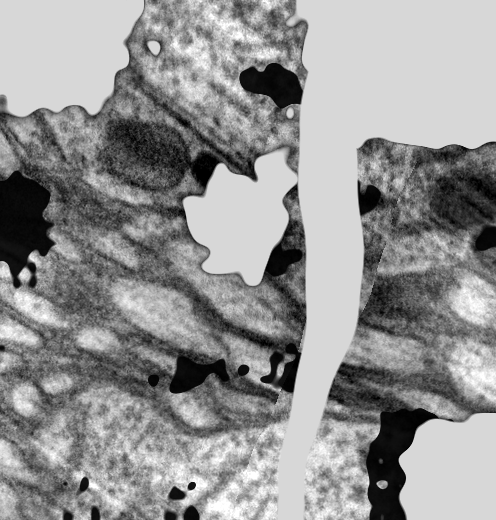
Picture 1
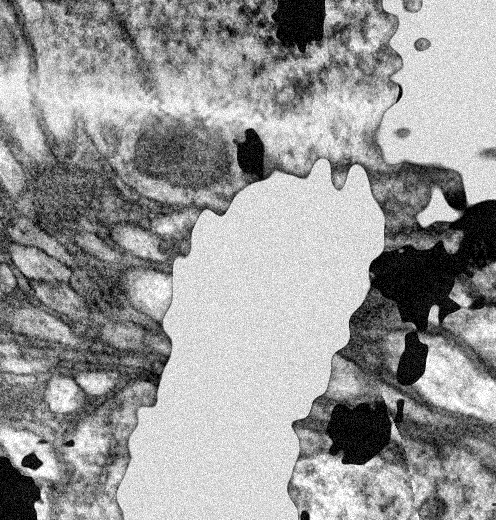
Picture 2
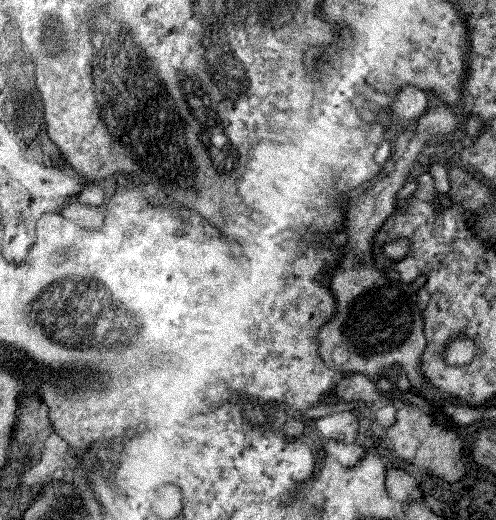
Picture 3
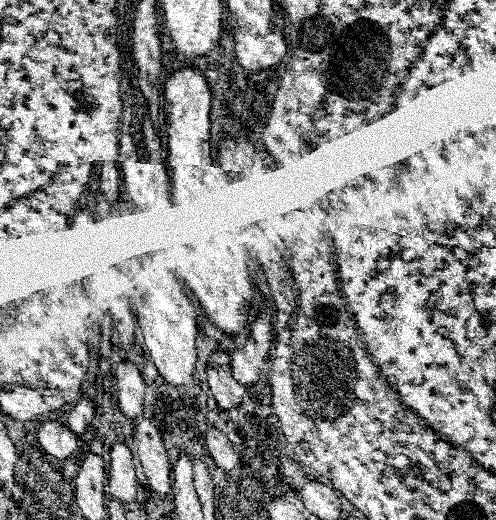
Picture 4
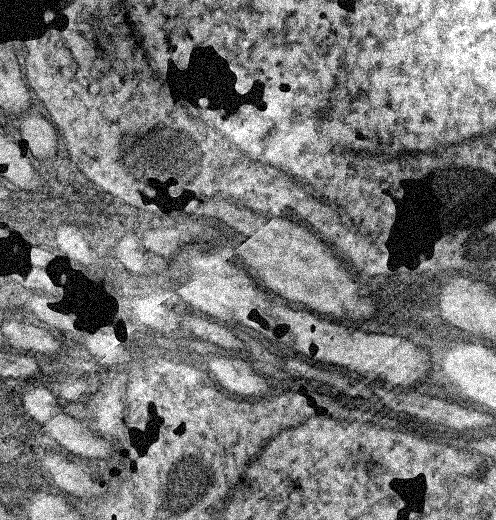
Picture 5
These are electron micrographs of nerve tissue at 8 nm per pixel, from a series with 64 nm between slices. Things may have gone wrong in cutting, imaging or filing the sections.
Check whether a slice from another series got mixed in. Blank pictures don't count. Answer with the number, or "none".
3

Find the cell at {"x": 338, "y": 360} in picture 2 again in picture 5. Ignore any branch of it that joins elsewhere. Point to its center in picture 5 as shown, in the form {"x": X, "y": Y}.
{"x": 398, "y": 361}

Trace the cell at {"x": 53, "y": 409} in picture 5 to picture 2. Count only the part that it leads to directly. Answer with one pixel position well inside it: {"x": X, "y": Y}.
{"x": 61, "y": 394}

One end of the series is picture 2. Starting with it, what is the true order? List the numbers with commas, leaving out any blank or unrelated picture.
2, 1, 4, 5

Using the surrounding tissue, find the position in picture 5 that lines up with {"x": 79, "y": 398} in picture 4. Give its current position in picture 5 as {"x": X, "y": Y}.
{"x": 123, "y": 357}

